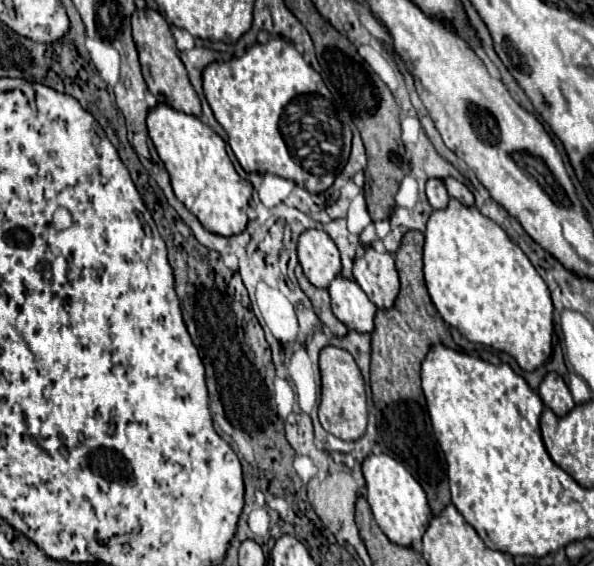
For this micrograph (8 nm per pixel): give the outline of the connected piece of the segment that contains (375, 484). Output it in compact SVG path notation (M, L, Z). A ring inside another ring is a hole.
M369 455L363 461L363 475L367 481L367 501L373 509L375 521L381 531L397 545L413 547L421 541L433 513L427 501L423 487L415 481L415 477L389 455Z

